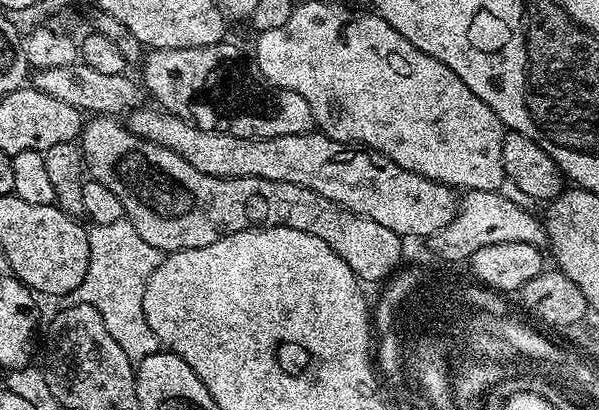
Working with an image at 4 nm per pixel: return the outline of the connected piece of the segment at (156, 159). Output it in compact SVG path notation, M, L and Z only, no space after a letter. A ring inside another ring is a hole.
M93 117L84 124L79 136L79 146L84 170L88 178L99 181L119 201L125 210L125 218L147 241L147 245L155 245L163 253L186 251L187 249L203 249L231 233L254 231L256 227L286 227L299 229L299 233L311 233L311 237L319 237L319 241L327 241L343 261L357 275L358 280L366 284L388 280L402 266L402 236L391 229L378 225L362 215L344 211L335 201L315 193L311 189L303 189L303 185L295 185L287 181L267 181L263 177L211 177L207 173L199 173L179 153L171 153L163 145L155 145L135 133L131 133L124 122L113 117Z

